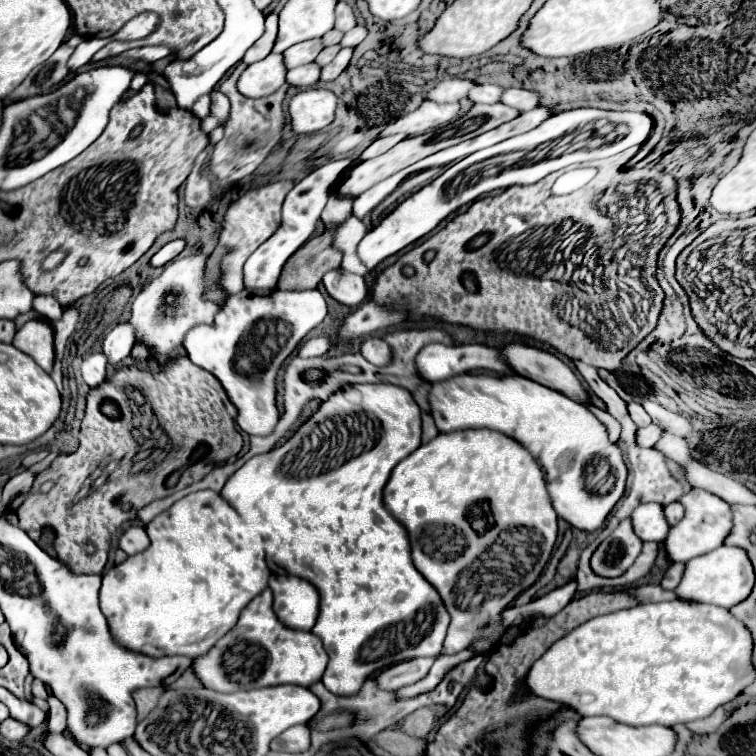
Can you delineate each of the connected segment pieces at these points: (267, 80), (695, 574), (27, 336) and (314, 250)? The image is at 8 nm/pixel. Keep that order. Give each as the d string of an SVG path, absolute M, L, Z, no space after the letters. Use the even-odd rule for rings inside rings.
M268 54L264 60L250 64L238 78L238 92L248 98L264 98L276 92L286 78L282 54Z
M720 546L708 554L696 556L694 560L690 560L686 564L682 580L674 588L674 594L680 600L732 608L734 604L742 602L750 594L752 584L754 584L754 572L752 572L752 564L750 564L746 552L742 552L742 548L734 548L734 546Z
M34 318L28 324L24 324L12 342L18 350L32 356L38 366L44 368L44 372L52 370L54 362L54 328L48 318Z
M332 232L312 238L302 248L298 248L298 252L290 256L290 264L286 264L286 268L282 270L278 288L282 290L316 288L328 270L338 268L342 254L334 248L328 248L330 240Z

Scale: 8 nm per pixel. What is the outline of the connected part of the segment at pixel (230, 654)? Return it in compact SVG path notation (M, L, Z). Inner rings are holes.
M266 588L246 604L236 626L204 656L194 658L190 668L204 688L214 692L236 692L278 684L298 684L308 688L322 678L326 660L328 656L318 636L312 632L290 630L278 622L272 612L272 590Z

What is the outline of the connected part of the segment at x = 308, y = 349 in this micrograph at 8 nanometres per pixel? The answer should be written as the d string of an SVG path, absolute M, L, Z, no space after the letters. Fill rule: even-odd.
M318 336L318 338L310 338L308 342L304 342L298 350L298 356L302 358L312 358L312 356L322 356L326 354L330 348L334 346L334 342L328 336Z

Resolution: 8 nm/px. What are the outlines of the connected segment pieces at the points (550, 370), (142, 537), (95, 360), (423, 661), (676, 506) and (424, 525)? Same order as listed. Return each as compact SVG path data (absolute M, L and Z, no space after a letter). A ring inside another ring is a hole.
M508 344L500 348L500 352L520 376L540 382L552 390L560 390L576 402L588 402L588 396L574 372L554 354L524 344Z
M130 526L130 528L122 534L122 538L120 538L120 548L122 548L128 556L134 556L134 554L146 550L148 544L150 544L150 540L148 540L148 534L146 534L146 530L144 530L142 526Z
M90 354L82 362L82 378L90 388L100 386L106 380L108 374L108 362L104 354Z
M414 658L414 660L406 660L406 662L386 668L378 676L378 682L386 690L398 690L402 686L414 684L420 678L424 678L428 674L428 670L430 670L430 658Z
M680 502L668 504L668 506L664 508L664 516L666 516L666 522L668 522L670 526L678 524L678 522L682 520L682 516L684 516L684 508L682 508L682 504L680 504Z
M482 428L438 434L434 440L422 444L414 454L398 462L388 484L384 486L384 506L406 528L416 570L436 588L450 614L450 626L442 652L456 654L466 650L476 640L490 640L494 646L504 632L484 630L498 626L504 608L510 606L522 590L536 582L556 542L556 512L552 508L544 472L540 470L538 462L516 440L496 430ZM410 466L420 472L412 472ZM446 528L458 528L460 538L444 538L448 536ZM432 546L438 552L454 554L432 556Z

